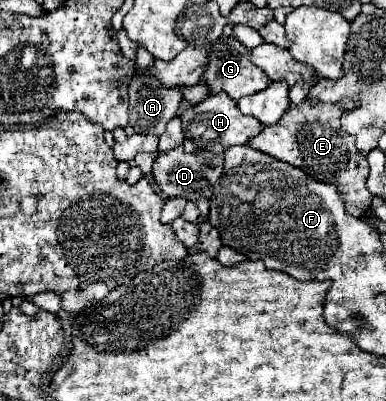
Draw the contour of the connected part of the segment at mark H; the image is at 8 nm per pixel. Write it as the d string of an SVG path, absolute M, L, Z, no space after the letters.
M227 93L211 95L199 105L189 107L187 111L181 113L181 121L183 121L183 133L185 133L185 143L183 143L185 151L195 151L195 149L227 151L233 145L245 145L249 137L255 137L263 129L263 125L255 117L243 115Z

